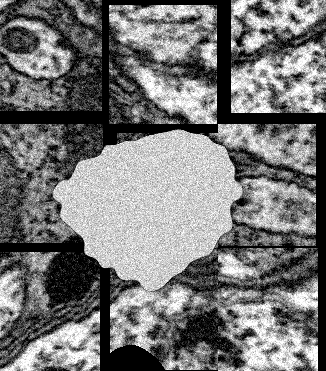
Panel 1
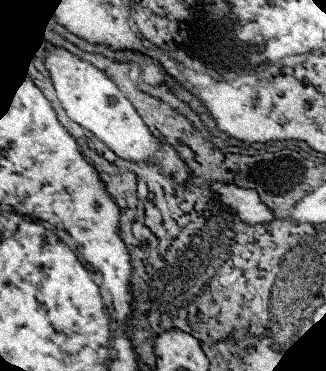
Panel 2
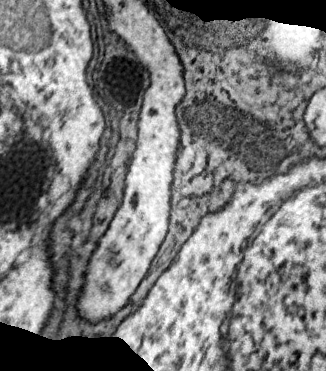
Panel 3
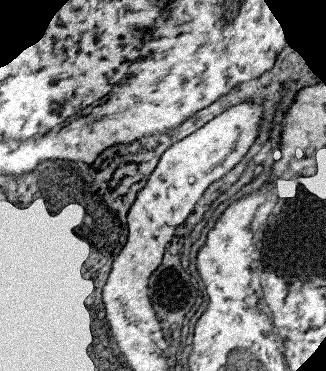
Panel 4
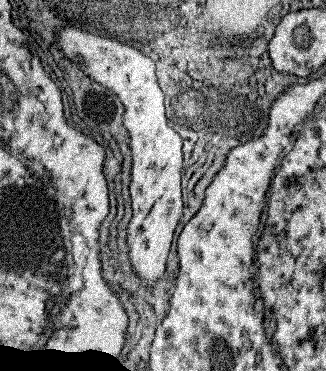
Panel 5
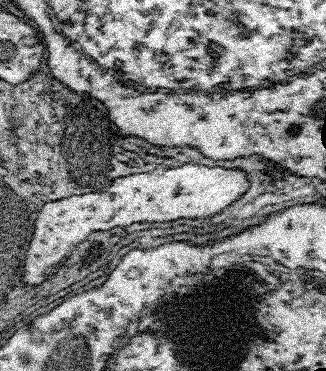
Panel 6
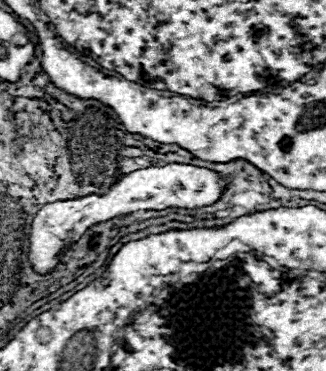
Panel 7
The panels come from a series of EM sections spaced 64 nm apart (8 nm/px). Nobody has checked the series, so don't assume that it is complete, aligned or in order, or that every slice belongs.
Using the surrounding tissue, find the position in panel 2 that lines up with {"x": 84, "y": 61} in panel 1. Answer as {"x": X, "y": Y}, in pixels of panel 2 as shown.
{"x": 148, "y": 319}

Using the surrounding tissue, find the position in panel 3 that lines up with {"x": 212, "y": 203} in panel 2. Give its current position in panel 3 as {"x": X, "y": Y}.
{"x": 167, "y": 128}

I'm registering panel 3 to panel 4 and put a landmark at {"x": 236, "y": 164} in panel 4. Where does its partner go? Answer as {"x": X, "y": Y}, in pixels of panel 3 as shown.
{"x": 109, "y": 230}

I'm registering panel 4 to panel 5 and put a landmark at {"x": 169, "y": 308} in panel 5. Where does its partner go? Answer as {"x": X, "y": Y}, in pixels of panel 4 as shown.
{"x": 235, "y": 88}

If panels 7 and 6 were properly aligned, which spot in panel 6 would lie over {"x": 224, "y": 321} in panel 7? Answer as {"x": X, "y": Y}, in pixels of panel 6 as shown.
{"x": 226, "y": 323}

